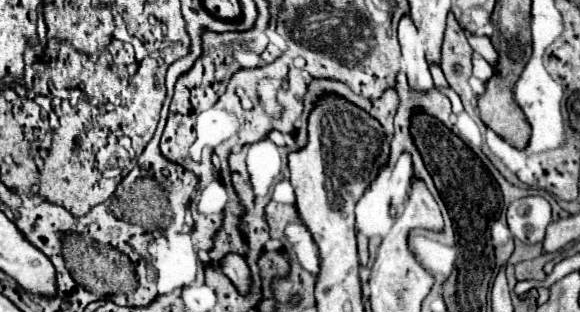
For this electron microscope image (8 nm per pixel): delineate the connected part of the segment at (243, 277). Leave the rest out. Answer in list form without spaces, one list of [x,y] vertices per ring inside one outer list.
[[[228,254],[222,260],[222,270],[242,296],[250,294],[250,290],[252,290],[252,274],[250,274],[250,268],[248,268],[248,264],[246,264],[246,260],[242,256]]]

